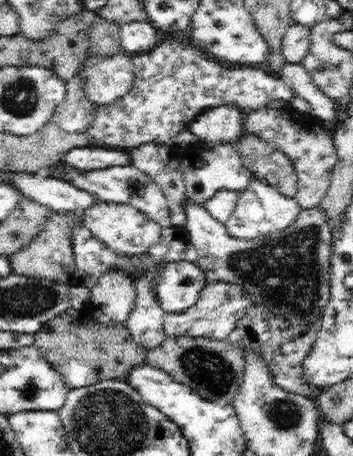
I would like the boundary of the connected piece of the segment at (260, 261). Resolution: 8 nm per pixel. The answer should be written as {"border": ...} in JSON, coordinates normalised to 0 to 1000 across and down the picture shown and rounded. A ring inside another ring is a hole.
{"border":[[[530,436],[518,498],[558,548],[552,577],[581,592],[592,623],[643,618],[669,625],[717,667],[762,678],[807,706],[841,717],[901,713],[935,658],[932,586],[943,555],[943,496],[909,450],[847,463],[813,502],[751,520],[686,524],[643,511],[640,493],[615,485],[575,450]]]}

